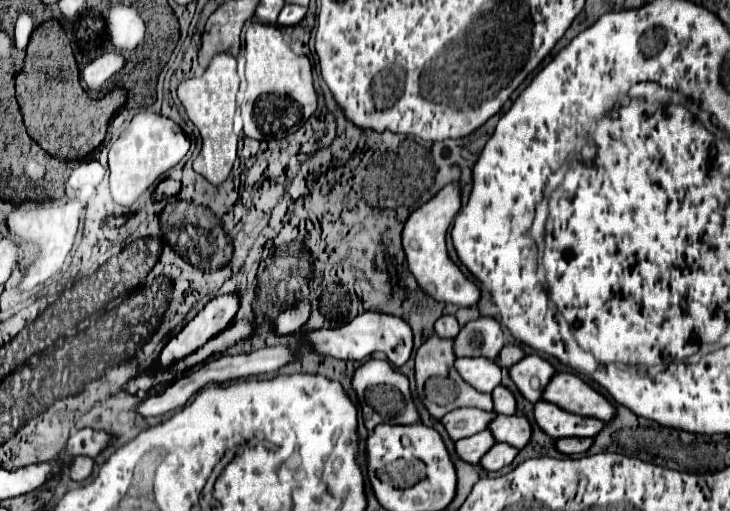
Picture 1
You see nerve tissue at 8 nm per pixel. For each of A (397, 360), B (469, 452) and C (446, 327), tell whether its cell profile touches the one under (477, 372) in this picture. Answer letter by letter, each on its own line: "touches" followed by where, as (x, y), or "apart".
A: apart
B: apart
C: apart

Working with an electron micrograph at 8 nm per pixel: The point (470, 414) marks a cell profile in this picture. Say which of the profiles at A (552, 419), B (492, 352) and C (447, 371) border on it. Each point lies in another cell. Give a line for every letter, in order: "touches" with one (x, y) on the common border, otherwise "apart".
A: apart
B: apart
C: touches (465, 407)

